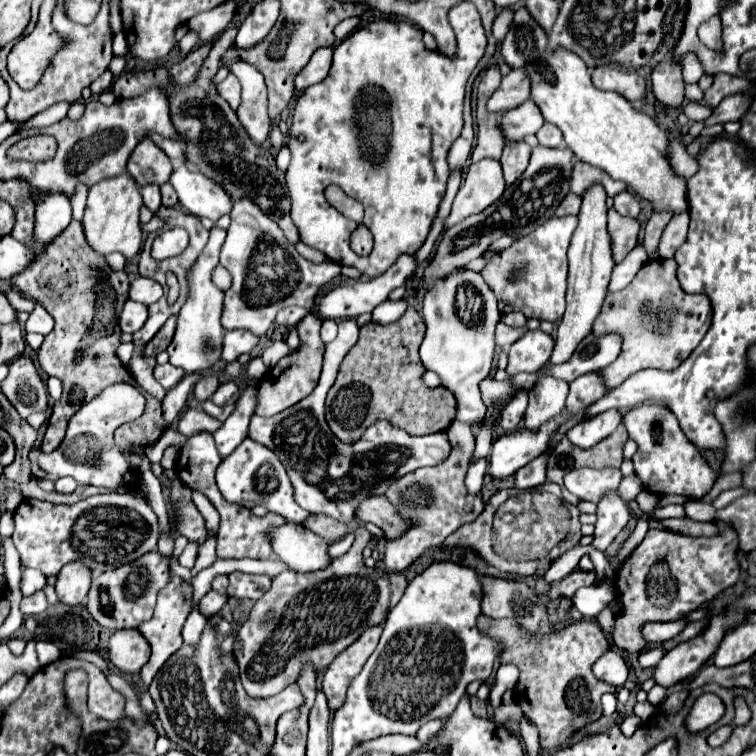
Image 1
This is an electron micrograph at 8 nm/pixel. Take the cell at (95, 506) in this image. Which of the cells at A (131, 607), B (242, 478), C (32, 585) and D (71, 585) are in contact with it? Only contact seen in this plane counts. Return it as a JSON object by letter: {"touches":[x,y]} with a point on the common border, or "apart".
{"A":{"touches":[125,563]},"B":"apart","C":{"touches":[36,569]},"D":{"touches":[80,562]}}

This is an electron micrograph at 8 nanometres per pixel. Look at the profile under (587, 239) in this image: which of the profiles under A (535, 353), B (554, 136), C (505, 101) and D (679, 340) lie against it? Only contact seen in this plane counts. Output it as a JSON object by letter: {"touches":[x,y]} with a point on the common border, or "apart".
{"A":{"touches":[553,347]},"B":"apart","C":"apart","D":{"touches":[599,311]}}

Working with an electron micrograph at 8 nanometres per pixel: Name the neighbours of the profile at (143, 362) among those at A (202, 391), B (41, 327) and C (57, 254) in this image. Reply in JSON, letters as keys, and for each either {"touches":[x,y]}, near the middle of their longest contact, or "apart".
{"A":"apart","B":"apart","C":{"touches":[132,375]}}

